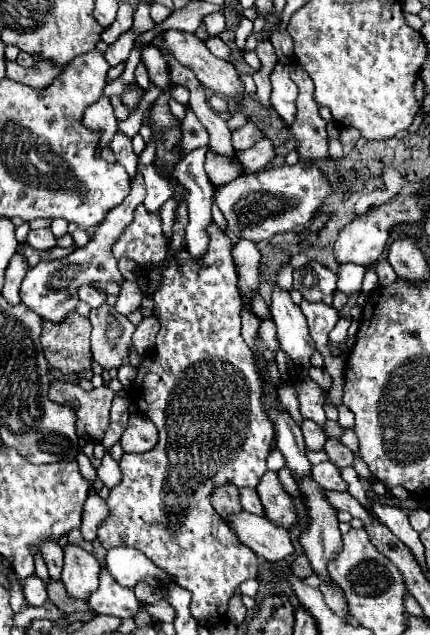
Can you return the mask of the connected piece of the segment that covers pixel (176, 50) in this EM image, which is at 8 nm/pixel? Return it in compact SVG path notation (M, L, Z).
M165 30L161 36L155 36L151 40L151 44L165 52L165 54L171 54L179 64L191 68L195 72L195 76L199 78L199 82L209 88L211 92L215 94L221 94L221 96L235 96L239 98L241 96L241 90L243 90L243 84L239 80L239 74L235 70L235 66L231 62L225 62L225 60L217 60L211 52L207 52L205 44L195 36L195 34L189 34L189 32L181 32L181 30Z

